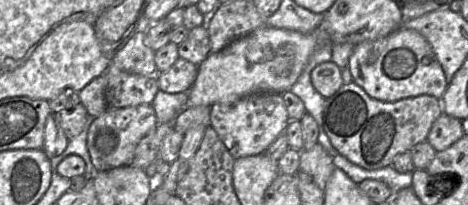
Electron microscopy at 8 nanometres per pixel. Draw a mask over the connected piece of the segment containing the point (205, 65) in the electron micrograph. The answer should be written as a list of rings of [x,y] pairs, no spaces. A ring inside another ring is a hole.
[[[268,25],[259,28],[246,36],[236,39],[224,49],[210,53],[198,65],[198,75],[193,86],[188,91],[187,107],[212,107],[215,104],[234,104],[238,100],[256,93],[283,94],[295,84],[317,47],[317,32],[301,33]]]

